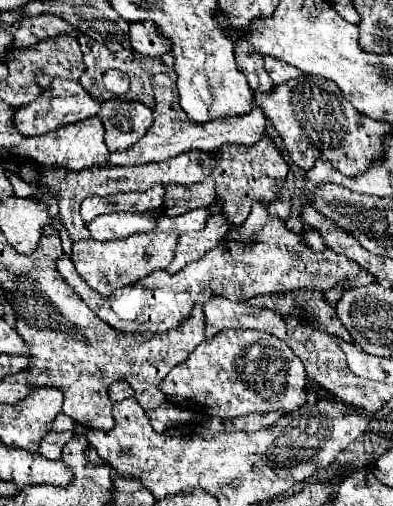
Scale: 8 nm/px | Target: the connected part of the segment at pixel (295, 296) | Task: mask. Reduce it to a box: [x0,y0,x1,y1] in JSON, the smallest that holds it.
[246,291,354,343]

